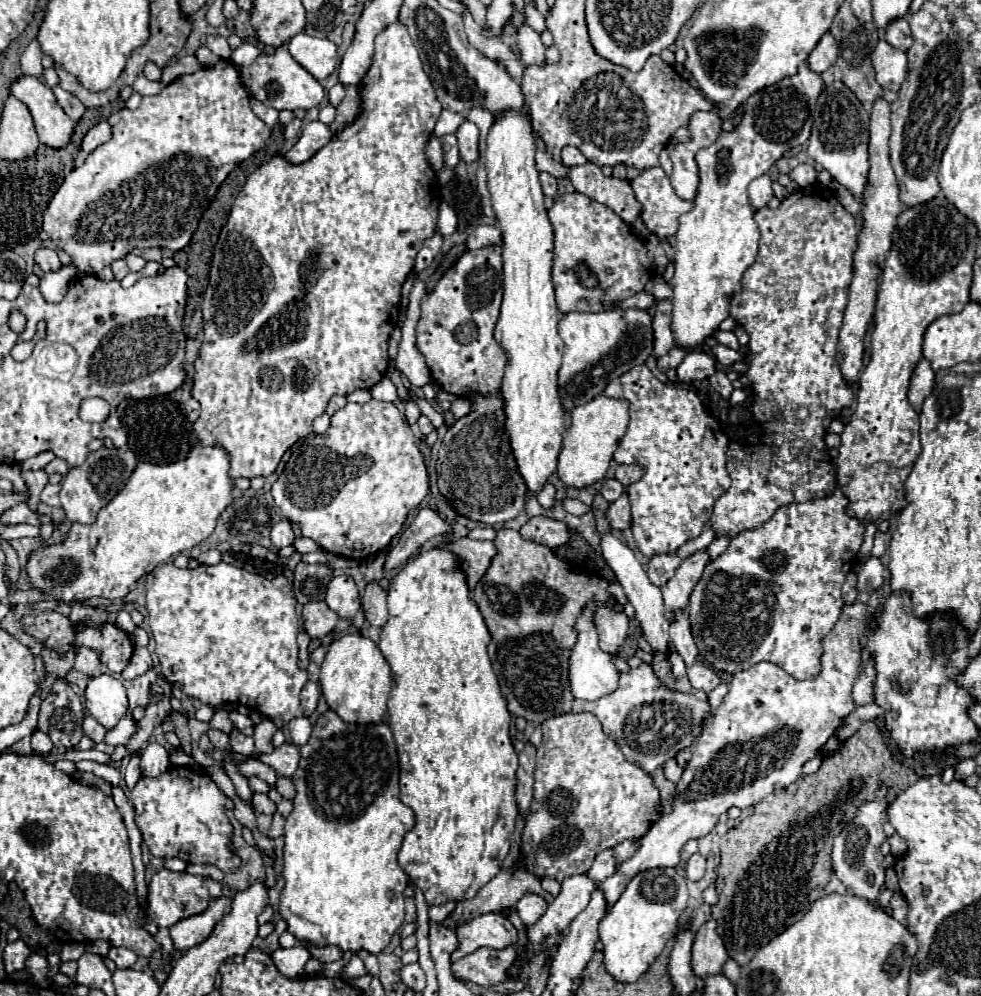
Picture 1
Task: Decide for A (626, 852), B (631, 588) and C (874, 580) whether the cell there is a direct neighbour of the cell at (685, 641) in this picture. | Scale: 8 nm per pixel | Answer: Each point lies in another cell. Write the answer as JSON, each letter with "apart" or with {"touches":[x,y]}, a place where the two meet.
{"A":"apart","B":{"touches":[668,635]},"C":"apart"}

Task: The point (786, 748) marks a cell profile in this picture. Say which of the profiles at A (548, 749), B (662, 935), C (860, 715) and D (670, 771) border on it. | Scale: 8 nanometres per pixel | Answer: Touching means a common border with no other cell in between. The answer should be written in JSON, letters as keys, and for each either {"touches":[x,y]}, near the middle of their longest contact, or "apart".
{"A":{"touches":[651,825]},"B":{"touches":[635,875]},"C":{"touches":[843,719]},"D":{"touches":[680,777]}}

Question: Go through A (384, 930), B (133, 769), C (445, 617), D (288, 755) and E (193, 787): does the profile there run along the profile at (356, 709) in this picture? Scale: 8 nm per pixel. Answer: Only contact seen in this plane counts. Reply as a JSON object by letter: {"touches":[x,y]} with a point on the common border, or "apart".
{"A":{"touches":[353,722]},"B":"apart","C":{"touches":[391,677]},"D":"apart","E":"apart"}

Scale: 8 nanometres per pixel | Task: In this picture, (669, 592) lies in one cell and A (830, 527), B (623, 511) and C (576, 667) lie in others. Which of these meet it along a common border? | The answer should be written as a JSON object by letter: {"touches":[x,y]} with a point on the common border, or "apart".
{"A":{"touches":[696,584]},"B":"apart","C":"apart"}

